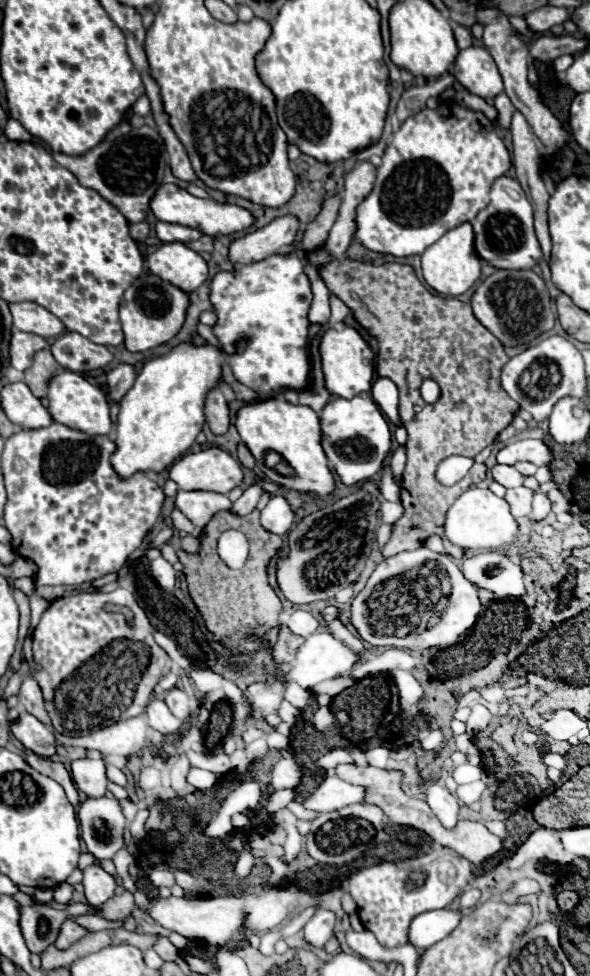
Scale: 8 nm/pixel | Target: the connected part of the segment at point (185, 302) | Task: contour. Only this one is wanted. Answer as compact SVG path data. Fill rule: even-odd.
M143 272L137 282L127 288L119 306L119 318L125 332L125 346L131 352L143 352L171 340L183 326L189 308L189 294L165 280L159 280L153 272Z

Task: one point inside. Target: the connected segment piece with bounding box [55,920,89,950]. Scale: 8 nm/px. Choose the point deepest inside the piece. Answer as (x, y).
(70, 932)

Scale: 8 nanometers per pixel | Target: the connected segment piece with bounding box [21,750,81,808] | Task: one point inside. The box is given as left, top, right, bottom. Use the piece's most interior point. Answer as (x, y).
(56, 770)

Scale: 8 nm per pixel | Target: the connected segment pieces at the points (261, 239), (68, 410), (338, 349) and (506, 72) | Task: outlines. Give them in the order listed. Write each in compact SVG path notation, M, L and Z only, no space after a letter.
M293 216L275 218L265 228L247 232L235 238L229 246L229 260L233 264L253 264L261 262L273 254L279 254L291 244L295 244L295 234L299 230L299 220Z
M63 370L61 374L57 374L49 383L49 412L53 416L55 422L65 424L69 428L87 432L91 436L103 436L109 434L113 428L111 416L109 416L109 402L107 396L103 394L101 388L93 386L91 382L87 382L81 374L71 372L71 370Z
M341 326L339 330L329 328L323 334L319 350L321 350L321 358L323 358L325 384L333 396L353 398L357 394L371 390L371 384L375 378L375 354L373 354L369 342L359 334L357 328L351 328L351 326Z
M495 6L489 8L479 8L477 10L477 22L483 24L483 44L485 48L491 52L493 60L497 62L497 68L503 76L505 82L505 94L511 98L513 106L527 118L527 122L531 124L533 132L537 134L537 138L541 140L541 144L549 150L555 150L559 146L563 146L569 138L565 126L561 126L561 122L551 114L551 110L539 100L537 90L527 82L527 58L529 58L529 50L523 42L523 38L515 32L515 28L509 24L509 18Z

